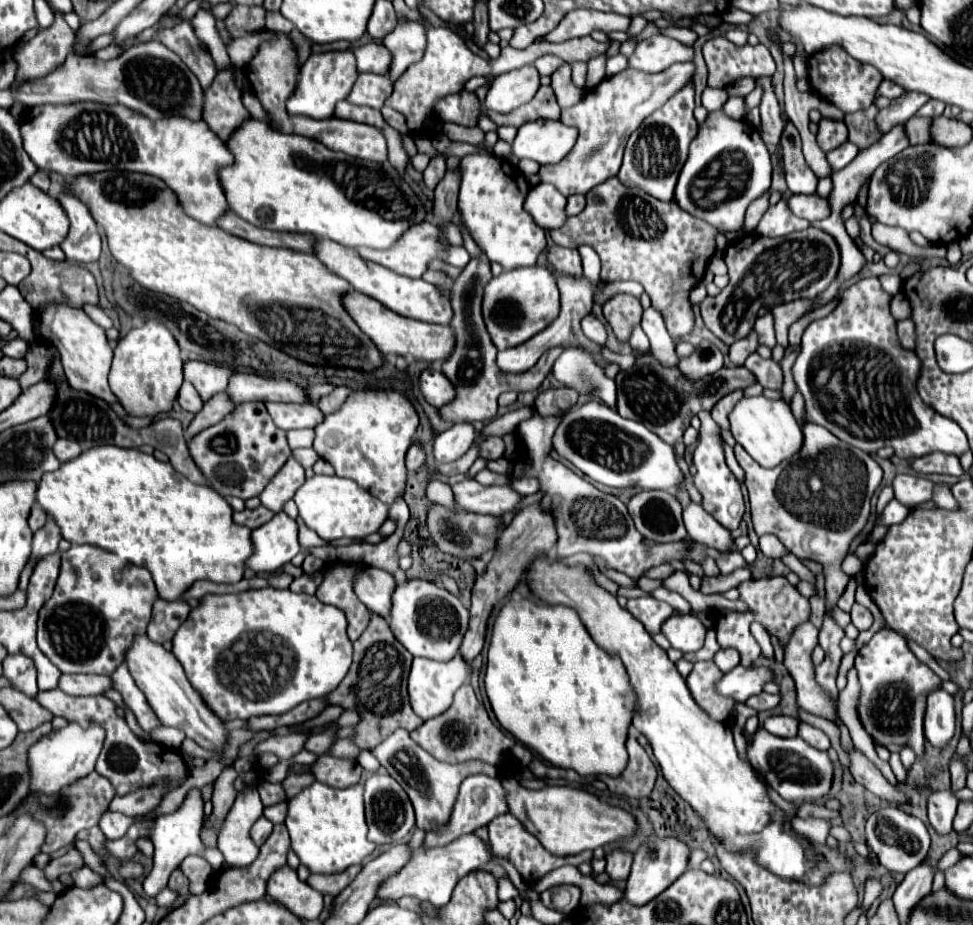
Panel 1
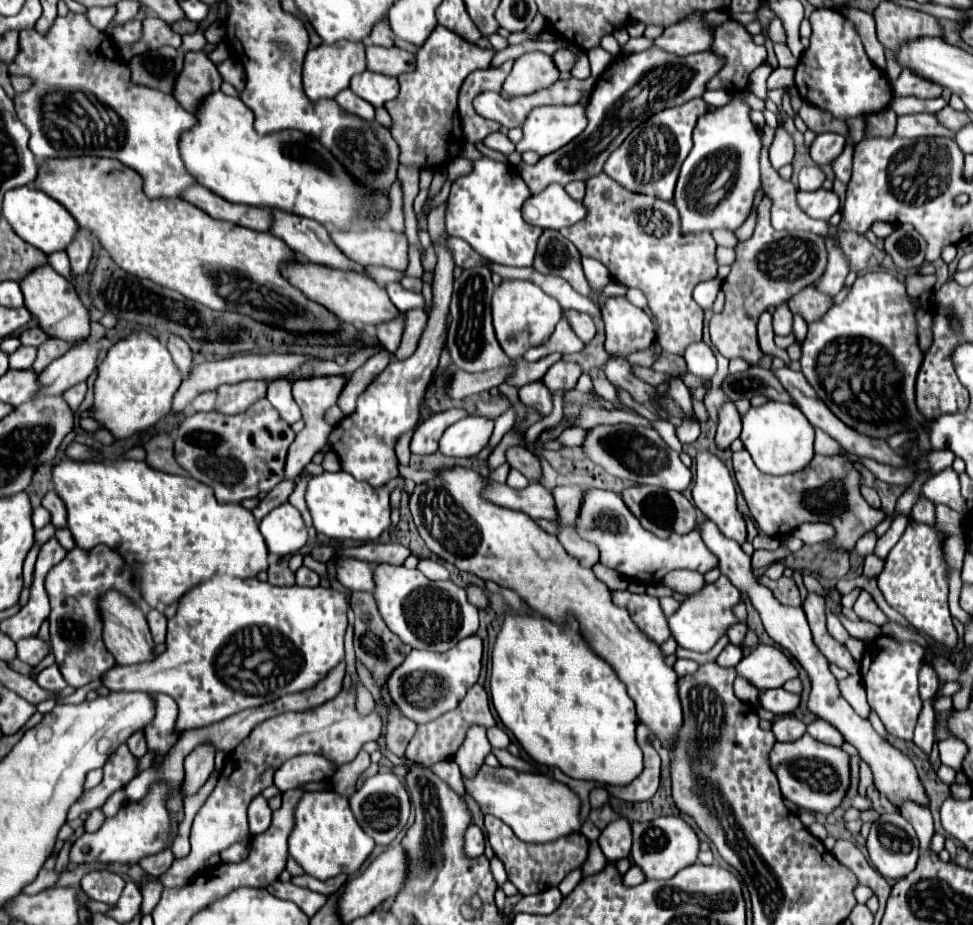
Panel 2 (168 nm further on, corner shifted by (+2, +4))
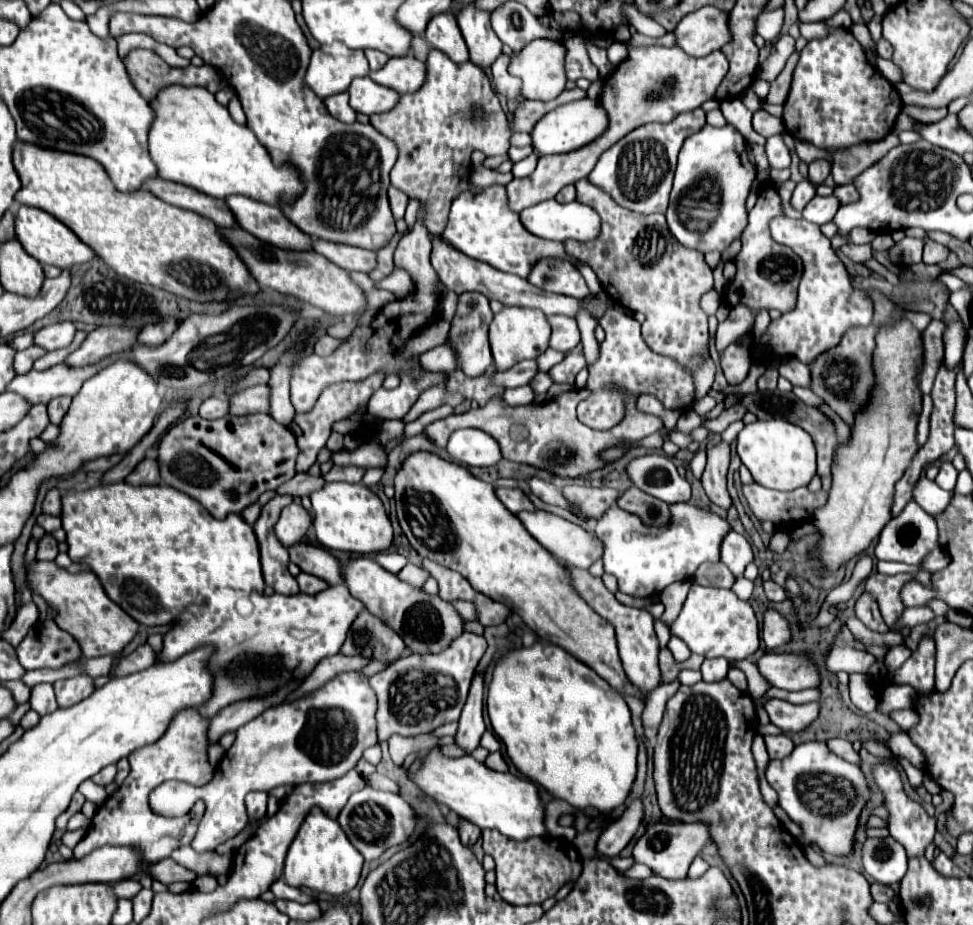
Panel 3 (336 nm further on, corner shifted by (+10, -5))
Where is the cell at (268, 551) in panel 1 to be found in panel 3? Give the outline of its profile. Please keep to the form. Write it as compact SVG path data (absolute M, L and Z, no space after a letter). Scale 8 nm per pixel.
M292 502L290 506L286 506L282 510L282 514L274 526L274 534L278 536L278 540L282 542L284 548L290 548L304 538L306 530L310 528L310 522L312 522L310 514L300 504Z

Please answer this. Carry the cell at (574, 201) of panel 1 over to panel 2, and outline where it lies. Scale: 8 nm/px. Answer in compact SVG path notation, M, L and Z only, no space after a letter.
M572 181L572 183L568 183L564 189L566 189L566 193L568 193L572 199L576 199L576 201L582 201L582 199L584 199L584 181Z

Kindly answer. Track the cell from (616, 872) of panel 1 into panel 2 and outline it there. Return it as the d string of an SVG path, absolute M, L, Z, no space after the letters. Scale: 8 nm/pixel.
M626 819L612 821L598 837L598 845L608 861L618 861L630 855L632 847L632 827Z

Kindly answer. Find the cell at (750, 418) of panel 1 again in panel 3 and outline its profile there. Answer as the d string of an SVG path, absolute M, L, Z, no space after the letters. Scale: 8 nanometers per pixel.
M768 418L746 424L738 434L738 456L750 470L754 482L772 490L796 490L808 486L816 474L816 450L810 434L784 418Z

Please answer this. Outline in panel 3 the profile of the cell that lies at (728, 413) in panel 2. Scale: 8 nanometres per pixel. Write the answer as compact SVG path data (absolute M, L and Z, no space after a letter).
M720 440L718 444L710 446L706 450L708 454L708 464L704 468L704 474L702 474L702 484L704 484L704 490L708 494L708 498L722 506L722 508L730 508L732 506L732 500L730 500L730 494L726 490L726 472L728 472L728 462L730 462L730 444Z

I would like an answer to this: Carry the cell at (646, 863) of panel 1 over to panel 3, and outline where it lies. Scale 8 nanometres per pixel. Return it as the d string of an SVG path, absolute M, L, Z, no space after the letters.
M654 824L650 826L644 836L638 838L638 842L634 844L632 856L636 862L646 864L656 876L662 876L667 879L683 879L688 876L688 868L692 864L692 860L700 854L702 846L708 842L710 834L708 828L704 824Z

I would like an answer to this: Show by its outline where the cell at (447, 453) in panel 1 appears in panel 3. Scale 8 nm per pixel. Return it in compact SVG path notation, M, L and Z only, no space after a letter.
M464 428L452 432L446 452L454 462L466 466L492 466L502 458L498 442L478 428Z

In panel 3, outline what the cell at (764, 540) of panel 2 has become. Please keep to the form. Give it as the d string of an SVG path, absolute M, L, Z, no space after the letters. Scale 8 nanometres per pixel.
M776 532L776 536L770 540L768 550L776 552L776 554L782 554L782 552L786 552L788 544L790 544L790 534L788 532Z

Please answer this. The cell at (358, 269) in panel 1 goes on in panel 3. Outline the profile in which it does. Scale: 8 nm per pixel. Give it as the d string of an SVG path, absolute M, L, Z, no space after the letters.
M242 196L226 198L226 204L230 206L230 210L234 210L238 224L244 226L244 230L254 234L258 240L290 252L312 250L312 238L298 230L298 226L294 226L286 216L282 216L280 208L266 206Z

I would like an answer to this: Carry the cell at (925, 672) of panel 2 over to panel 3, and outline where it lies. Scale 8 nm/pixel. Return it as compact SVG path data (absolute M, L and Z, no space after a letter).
M924 638L918 650L892 672L892 680L910 684L918 694L934 692L934 640Z

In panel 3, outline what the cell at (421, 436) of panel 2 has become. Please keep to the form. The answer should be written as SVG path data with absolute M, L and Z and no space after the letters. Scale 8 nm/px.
M612 386L614 390L618 390L624 398L626 404L626 414L622 418L622 422L618 422L618 426L610 428L610 430L594 430L588 428L586 424L582 424L576 418L576 406L578 402L586 400L590 396L590 390L572 390L568 394L562 394L554 400L548 400L542 406L516 406L510 408L504 404L502 398L492 398L486 406L470 410L466 414L452 414L446 416L442 420L436 420L432 424L428 424L424 428L424 434L428 440L432 440L436 446L444 448L448 442L448 436L458 430L458 428L480 428L484 432L488 432L502 450L502 456L512 460L512 462L524 462L536 468L544 468L550 470L558 476L564 478L576 478L584 472L602 468L606 462L598 460L596 454L600 450L612 448L618 440L640 440L644 436L650 436L654 432L658 432L662 428L662 420L658 416L640 412L636 408L636 394L630 394L626 388L622 386Z

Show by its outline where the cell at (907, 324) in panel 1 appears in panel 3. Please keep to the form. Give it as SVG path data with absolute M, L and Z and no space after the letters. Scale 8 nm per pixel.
M932 320L928 328L922 332L922 344L924 344L924 356L922 356L922 370L918 378L918 392L922 396L930 394L934 374L938 370L940 360L944 358L944 344L942 344L942 330L944 324L940 320Z

